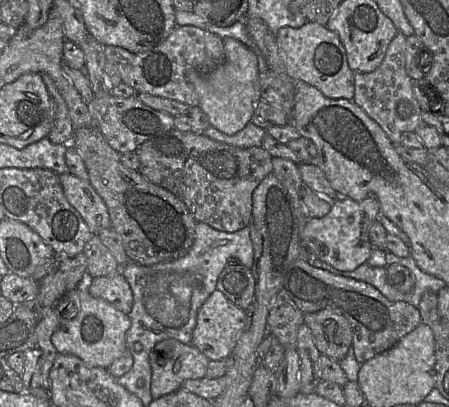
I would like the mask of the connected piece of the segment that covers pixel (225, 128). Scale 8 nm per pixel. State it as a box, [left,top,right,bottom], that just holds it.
[186,38,259,134]

